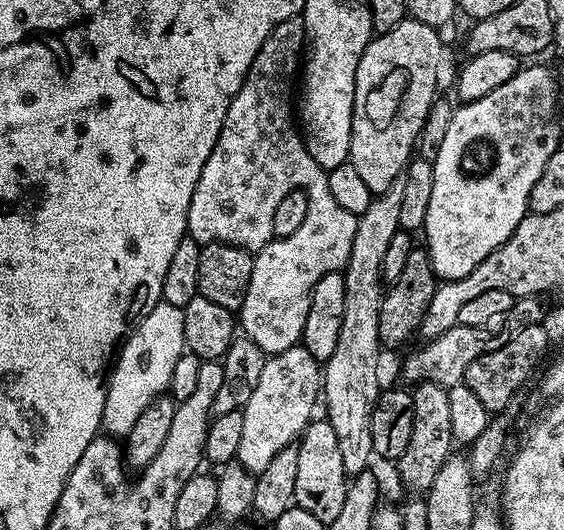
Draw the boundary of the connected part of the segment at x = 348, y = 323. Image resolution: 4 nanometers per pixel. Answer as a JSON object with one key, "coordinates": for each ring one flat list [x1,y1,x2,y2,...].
{"coordinates":[[403,178,395,179,390,189,379,192,373,198,370,209,366,209,366,213,362,213,356,220,350,261,342,272,346,281,346,313,342,313,338,345,322,367,322,403,328,406,326,418,330,425,334,425,334,433,338,437,342,469,346,469,350,477,359,471,369,470,368,462,373,462,374,459,370,417,374,413,376,398,382,390,380,379,376,376,380,371,380,351,382,352,378,337,378,313,382,309,382,297,386,290,382,282,382,257,390,246,394,233,400,230,398,212,402,206,403,184]]}

